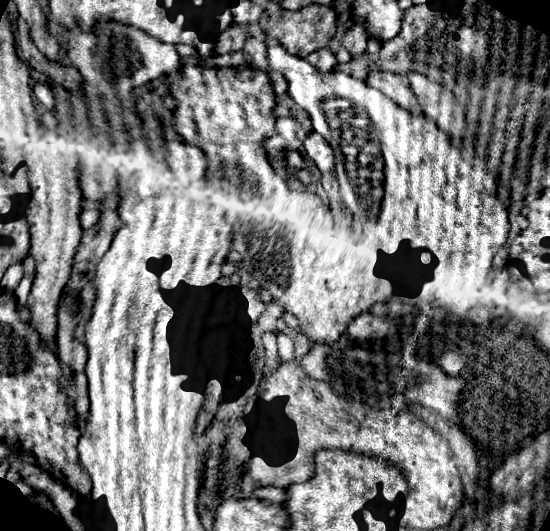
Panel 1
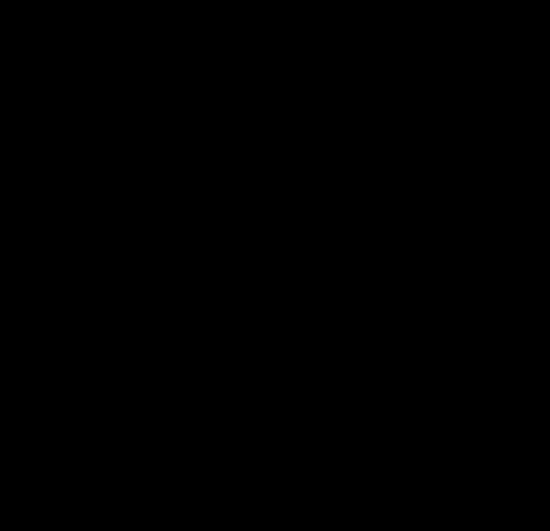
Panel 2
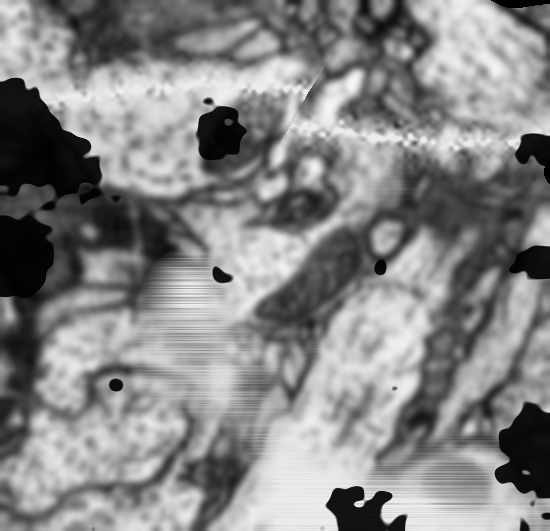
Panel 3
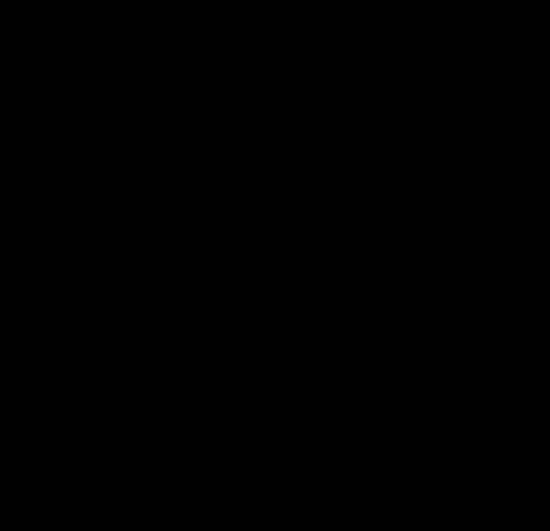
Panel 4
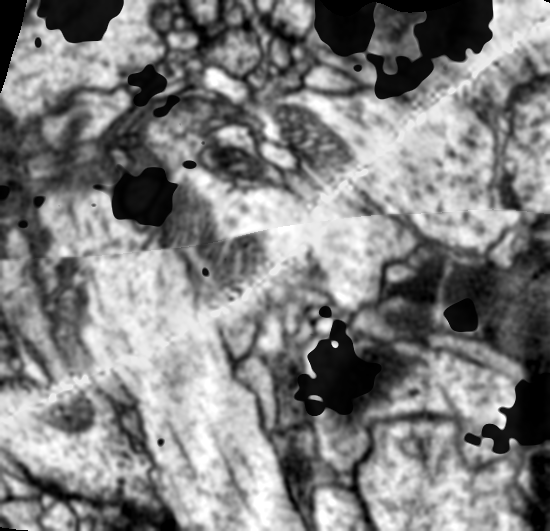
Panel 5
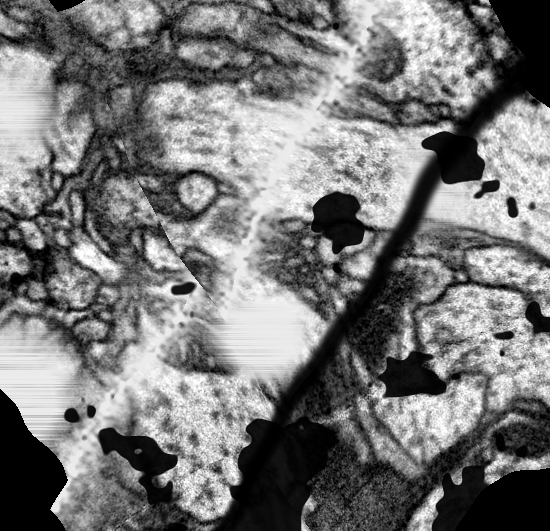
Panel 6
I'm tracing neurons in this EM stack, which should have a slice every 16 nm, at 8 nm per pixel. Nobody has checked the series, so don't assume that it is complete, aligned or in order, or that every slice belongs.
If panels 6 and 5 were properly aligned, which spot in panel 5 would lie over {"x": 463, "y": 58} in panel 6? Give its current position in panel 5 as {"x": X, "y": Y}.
{"x": 109, "y": 479}

